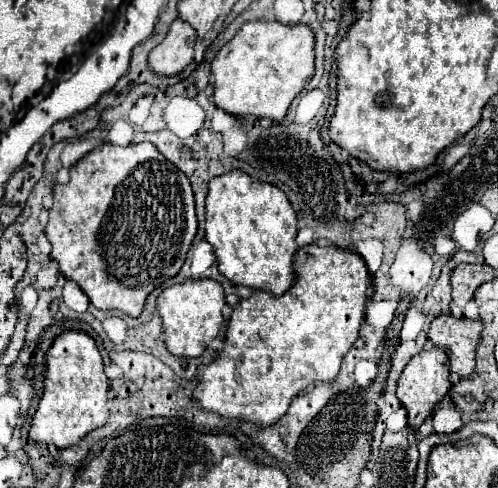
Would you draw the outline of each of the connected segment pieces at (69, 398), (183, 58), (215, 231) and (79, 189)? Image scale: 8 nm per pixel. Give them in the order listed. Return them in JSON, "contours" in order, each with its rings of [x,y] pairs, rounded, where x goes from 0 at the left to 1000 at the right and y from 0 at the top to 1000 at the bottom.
{"contours":[[[[129,676],[120,680],[104,709],[92,717],[92,742],[88,742],[88,803],[80,811],[76,836],[68,844],[60,881],[56,881],[56,898],[68,906],[88,906],[112,918],[133,918],[133,914],[149,914],[157,910],[161,898],[169,898],[181,881],[209,873],[217,861],[217,775],[209,766],[209,742],[205,730],[193,713],[193,701],[185,689],[177,689],[173,680],[161,676]]],[[[353,37],[333,70],[333,78],[297,111],[297,131],[309,148],[325,156],[345,156],[365,148],[390,119],[394,66],[378,45]]],[[[474,348],[418,373],[414,492],[434,520],[438,553],[466,578],[550,607],[570,602],[590,574],[586,529],[594,500],[594,434],[574,398],[534,373],[510,373]]],[[[301,291],[261,295],[261,299],[249,299],[249,303],[229,299],[229,295],[193,299],[157,336],[149,336],[141,344],[141,373],[137,377],[112,377],[108,381],[108,422],[96,434],[100,434],[100,455],[92,463],[92,484],[96,484],[100,500],[104,500],[100,529],[108,529],[120,541],[124,566],[145,574],[145,578],[153,578],[197,635],[241,635],[241,639],[249,639],[257,648],[269,648],[269,652],[281,648],[281,639],[289,631],[289,619],[293,619],[293,607],[313,586],[321,586],[325,578],[333,578],[337,570],[357,561],[357,553],[365,549],[365,541],[373,533],[373,516],[382,508],[382,496],[386,496],[386,488],[394,484],[394,471],[398,471],[394,439],[390,439],[390,398],[386,398],[378,365],[345,332],[337,332],[313,307],[313,299],[301,295]]]]}

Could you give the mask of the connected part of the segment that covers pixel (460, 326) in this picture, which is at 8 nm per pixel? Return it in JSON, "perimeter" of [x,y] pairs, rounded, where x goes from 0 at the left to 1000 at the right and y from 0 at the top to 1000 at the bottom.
{"perimeter":[[[884,643],[867,656],[859,693],[871,701],[871,709],[892,713],[900,721],[908,762],[924,770],[944,770],[952,762],[952,734],[964,680],[968,680],[964,656]]]}

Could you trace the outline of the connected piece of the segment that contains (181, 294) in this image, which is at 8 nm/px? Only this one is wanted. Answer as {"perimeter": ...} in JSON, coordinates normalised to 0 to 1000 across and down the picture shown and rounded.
{"perimeter":[[[398,570],[398,574],[373,574],[365,582],[337,586],[321,598],[313,611],[317,643],[329,660],[329,689],[333,689],[333,713],[353,730],[402,730],[402,721],[414,717],[414,709],[438,689],[450,664],[450,594],[434,574],[422,570]]]}

